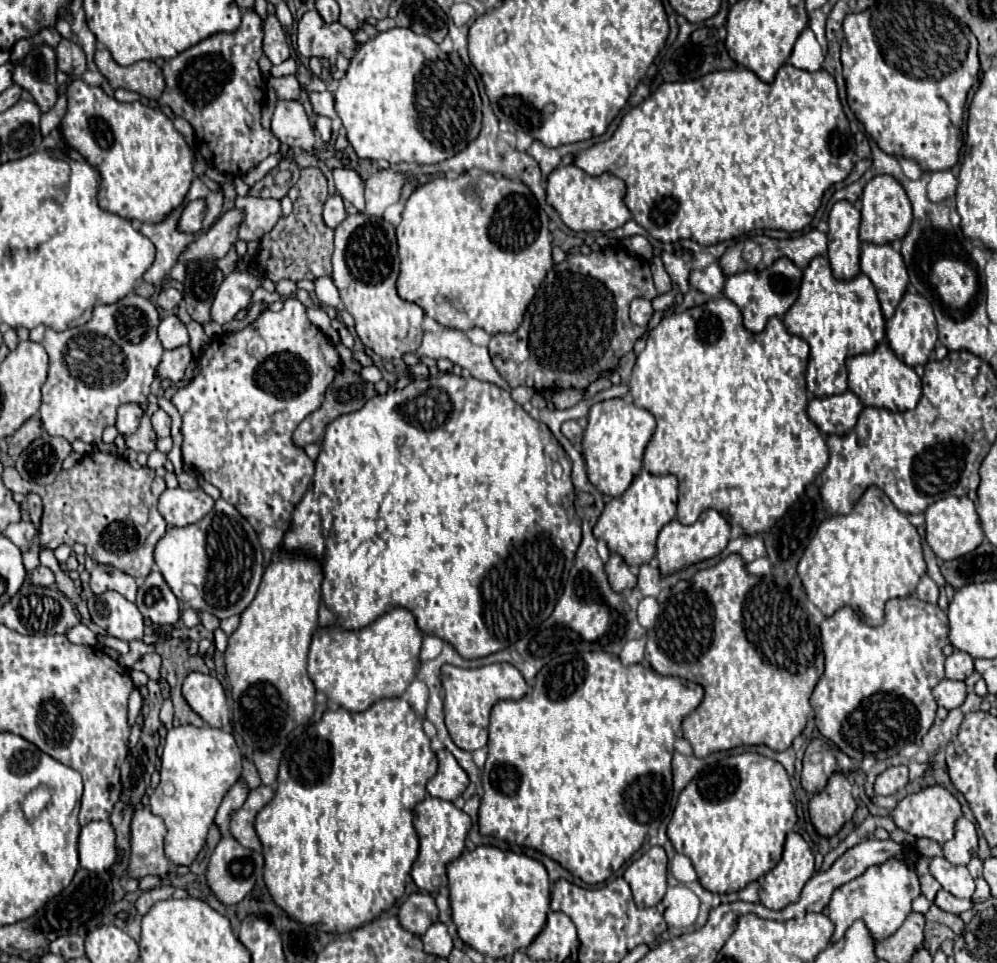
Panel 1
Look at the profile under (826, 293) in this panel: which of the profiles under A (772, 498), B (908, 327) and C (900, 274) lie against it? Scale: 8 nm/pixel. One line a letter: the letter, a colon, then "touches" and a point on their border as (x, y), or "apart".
A: touches (808, 353)
B: touches (884, 329)
C: touches (876, 294)

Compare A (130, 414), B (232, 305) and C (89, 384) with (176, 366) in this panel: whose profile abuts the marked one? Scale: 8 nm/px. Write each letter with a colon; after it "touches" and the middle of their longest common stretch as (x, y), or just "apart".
A: apart
B: apart
C: touches (159, 363)

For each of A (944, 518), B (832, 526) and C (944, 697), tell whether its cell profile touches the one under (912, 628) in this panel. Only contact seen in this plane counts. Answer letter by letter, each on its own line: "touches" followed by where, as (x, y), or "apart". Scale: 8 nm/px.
A: apart
B: touches (862, 617)
C: touches (933, 694)

